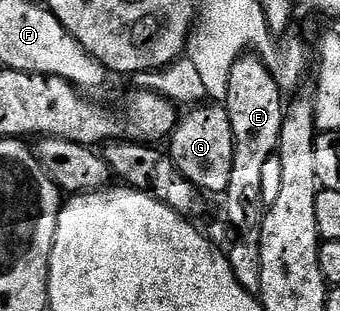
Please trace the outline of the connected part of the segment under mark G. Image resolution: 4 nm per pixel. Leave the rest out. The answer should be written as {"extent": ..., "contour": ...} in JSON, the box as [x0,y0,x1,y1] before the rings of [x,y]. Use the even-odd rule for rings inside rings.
{"extent":[170,105,234,193],"contour":[[[196,105],[187,113],[179,116],[176,128],[172,130],[170,136],[170,154],[172,156],[172,164],[175,165],[181,175],[196,187],[200,188],[201,192],[217,191],[223,193],[228,190],[230,185],[230,169],[234,169],[234,133],[230,125],[230,117],[228,116],[228,108],[224,105]]]}

